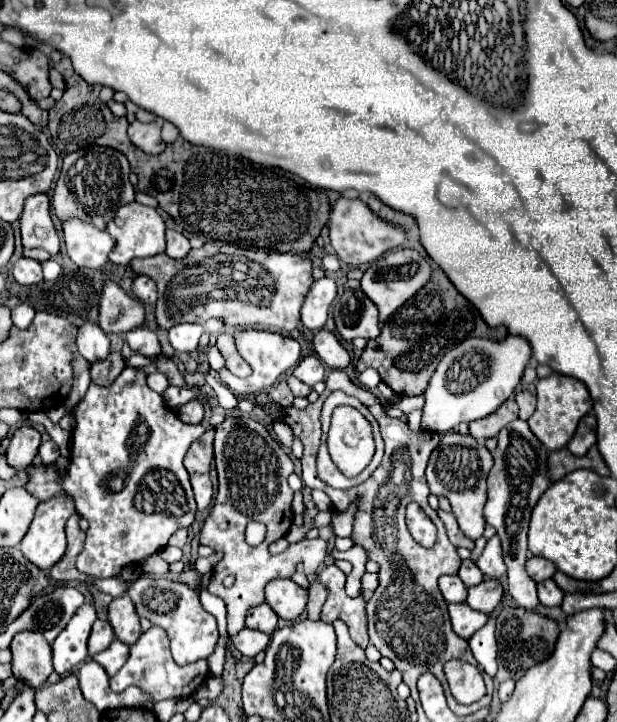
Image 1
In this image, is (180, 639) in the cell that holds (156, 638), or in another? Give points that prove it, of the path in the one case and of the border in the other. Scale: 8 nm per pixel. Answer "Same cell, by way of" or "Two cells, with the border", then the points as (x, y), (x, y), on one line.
Two cells, with the border (152, 625), (160, 626), (167, 633), (168, 639), (170, 640), (170, 651), (173, 660), (178, 665), (192, 664), (192, 661), (207, 659)

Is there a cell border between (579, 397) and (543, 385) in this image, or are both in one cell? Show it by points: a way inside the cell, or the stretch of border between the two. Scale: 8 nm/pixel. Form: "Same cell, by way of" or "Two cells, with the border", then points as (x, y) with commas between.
Same cell, by way of (561, 391)

